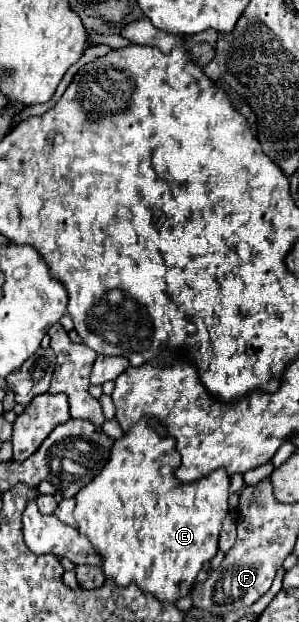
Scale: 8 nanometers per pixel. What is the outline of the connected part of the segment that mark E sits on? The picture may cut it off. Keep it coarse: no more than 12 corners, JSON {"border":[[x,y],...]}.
{"border":[[146,421],[76,493],[104,577],[166,605],[218,553],[230,479],[176,481]]}

